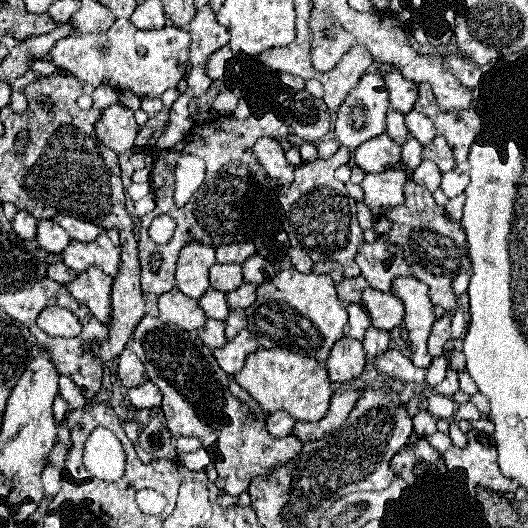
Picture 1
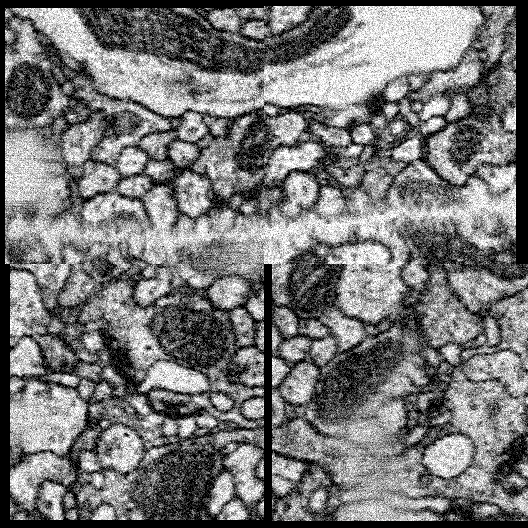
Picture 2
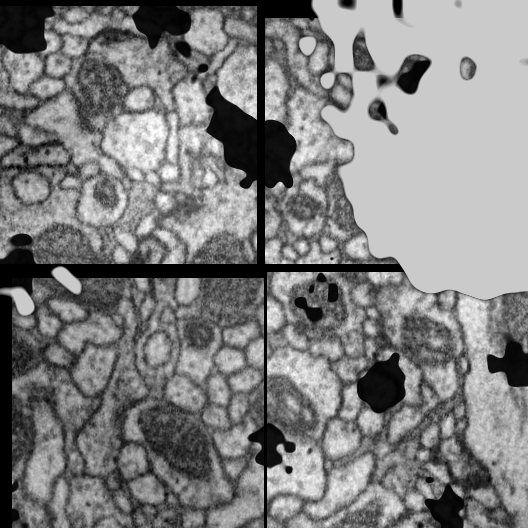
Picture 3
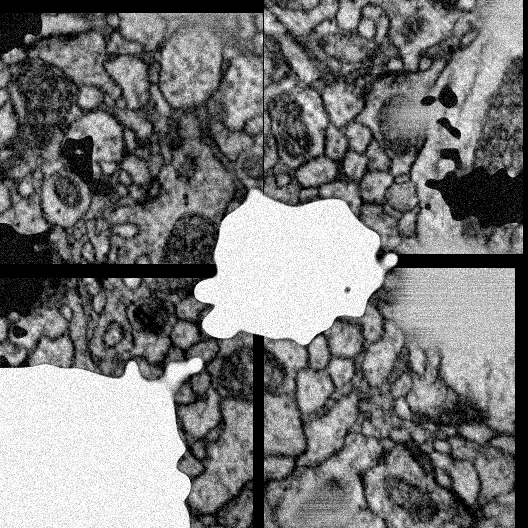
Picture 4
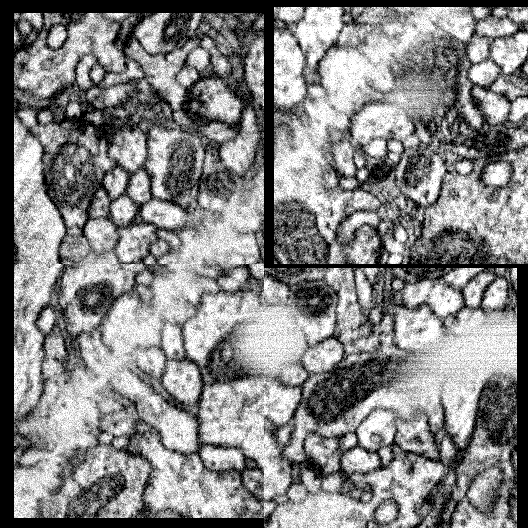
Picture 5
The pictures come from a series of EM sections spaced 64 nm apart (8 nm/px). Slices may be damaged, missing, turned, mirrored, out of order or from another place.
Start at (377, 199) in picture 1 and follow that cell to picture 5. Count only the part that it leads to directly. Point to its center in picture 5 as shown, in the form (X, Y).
(136, 240)

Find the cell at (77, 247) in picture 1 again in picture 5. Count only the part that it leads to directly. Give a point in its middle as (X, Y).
(445, 302)

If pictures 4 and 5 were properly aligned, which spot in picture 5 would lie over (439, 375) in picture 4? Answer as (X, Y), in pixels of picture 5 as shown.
(45, 392)

